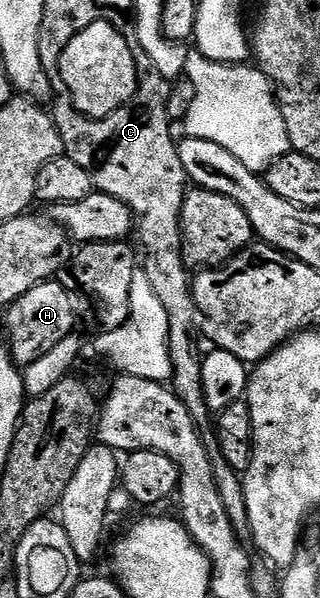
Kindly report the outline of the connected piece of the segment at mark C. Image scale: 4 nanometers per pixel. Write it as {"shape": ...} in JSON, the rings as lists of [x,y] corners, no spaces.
{"shape":[[[134,46],[133,55],[137,61],[137,91],[121,108],[102,119],[88,119],[76,111],[68,97],[57,97],[52,100],[51,114],[68,159],[87,169],[94,188],[100,194],[123,201],[123,205],[127,205],[136,216],[135,227],[139,235],[141,231],[141,247],[145,250],[143,269],[147,273],[147,281],[151,281],[151,289],[155,289],[155,297],[159,297],[169,318],[167,342],[169,360],[173,366],[171,390],[179,397],[179,401],[183,401],[183,405],[187,405],[187,413],[191,413],[201,433],[211,469],[215,473],[219,497],[223,497],[223,509],[227,509],[227,517],[231,519],[237,538],[245,541],[250,538],[245,485],[239,472],[227,465],[219,449],[217,432],[211,426],[211,412],[204,397],[202,356],[197,355],[197,343],[193,340],[195,320],[198,318],[197,306],[193,300],[191,271],[185,266],[181,253],[181,210],[184,207],[187,180],[183,161],[179,161],[178,140],[173,139],[169,132],[171,120],[165,108],[171,83],[163,77],[163,73],[159,73],[159,69],[155,69],[151,57],[147,57],[141,47]]]}

